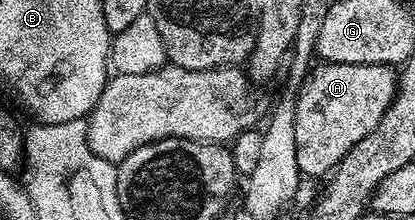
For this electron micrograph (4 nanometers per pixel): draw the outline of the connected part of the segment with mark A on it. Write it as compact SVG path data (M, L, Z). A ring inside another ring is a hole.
M319 62L315 64L295 96L296 124L294 125L294 141L297 143L297 169L301 176L318 177L329 174L344 159L346 153L362 141L380 124L386 109L392 106L395 99L395 82L388 81L387 68L373 66L371 71L364 64L342 64L340 62Z

